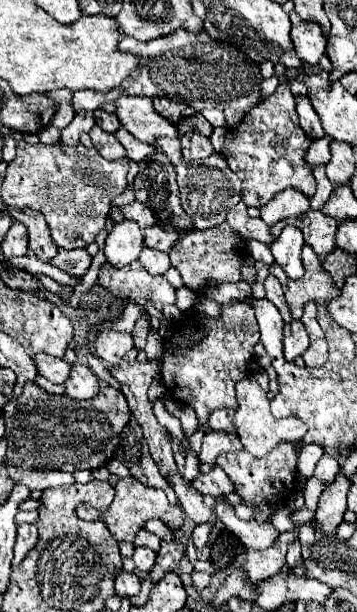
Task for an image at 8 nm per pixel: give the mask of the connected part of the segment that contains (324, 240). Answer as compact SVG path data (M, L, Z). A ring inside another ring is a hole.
M309 209L303 217L299 219L282 220L271 227L271 235L275 237L277 233L283 231L283 227L288 223L295 225L297 229L301 229L305 243L313 247L313 251L319 257L329 255L335 249L335 233L337 233L337 221L331 219L329 215L325 215L323 211L313 211Z

